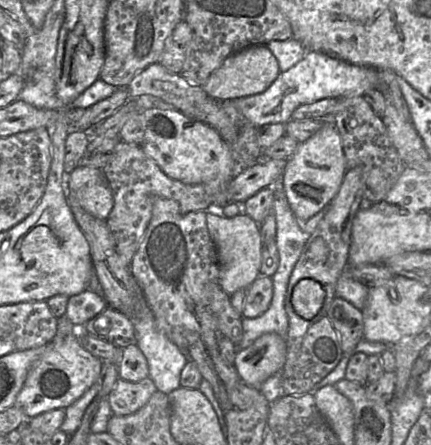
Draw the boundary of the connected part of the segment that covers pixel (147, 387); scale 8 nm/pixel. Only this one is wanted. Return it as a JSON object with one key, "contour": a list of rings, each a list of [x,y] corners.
{"contour":[[[149,377],[138,382],[118,378],[107,399],[114,415],[125,416],[142,408],[156,391],[157,388]]]}

